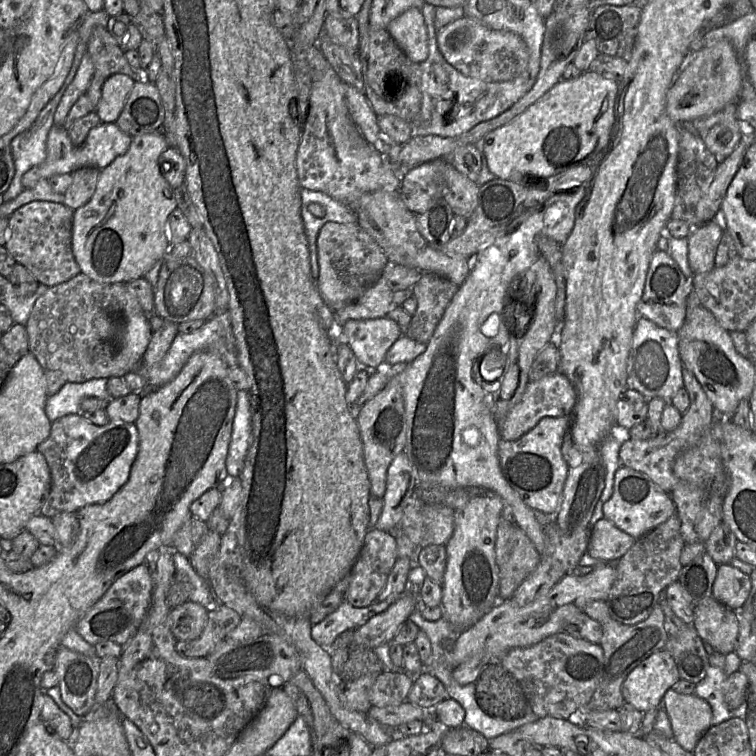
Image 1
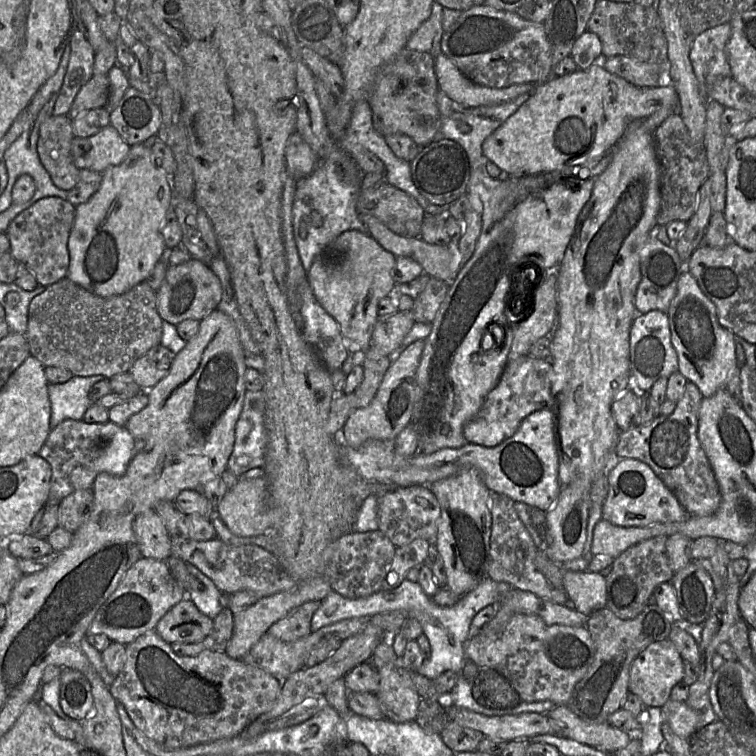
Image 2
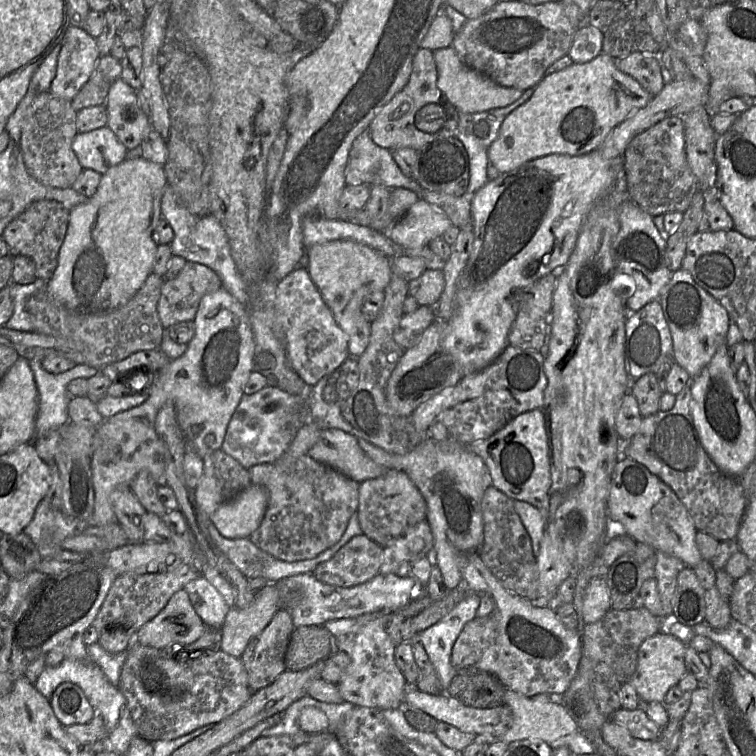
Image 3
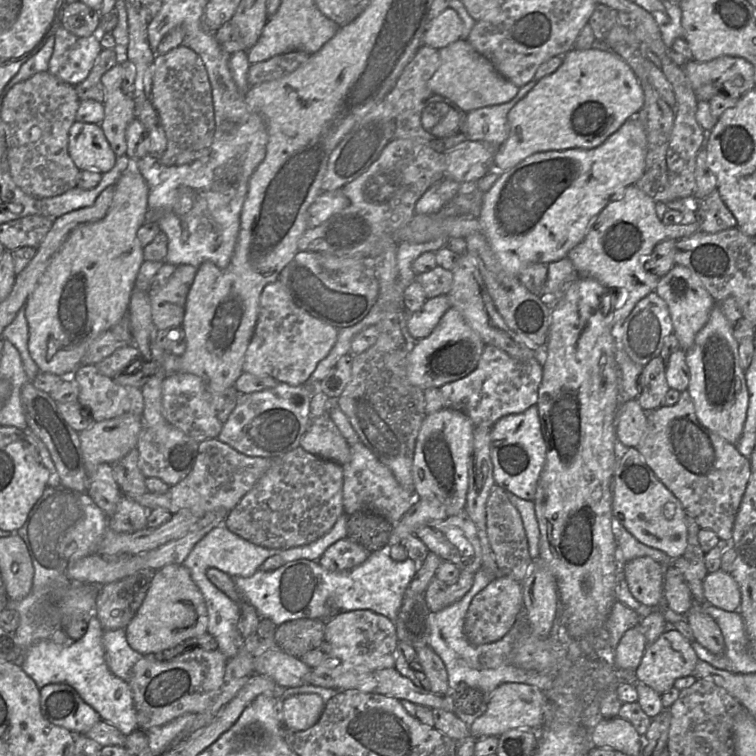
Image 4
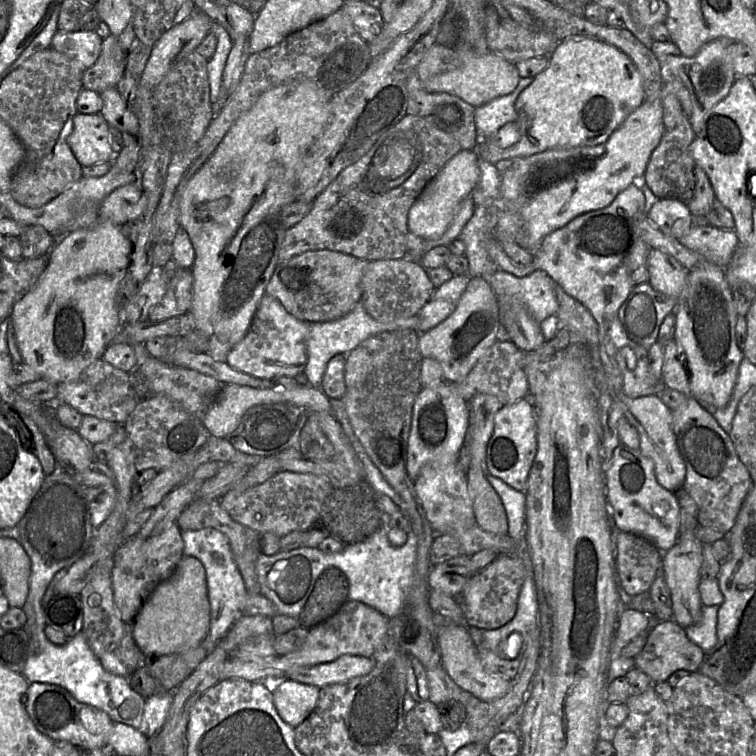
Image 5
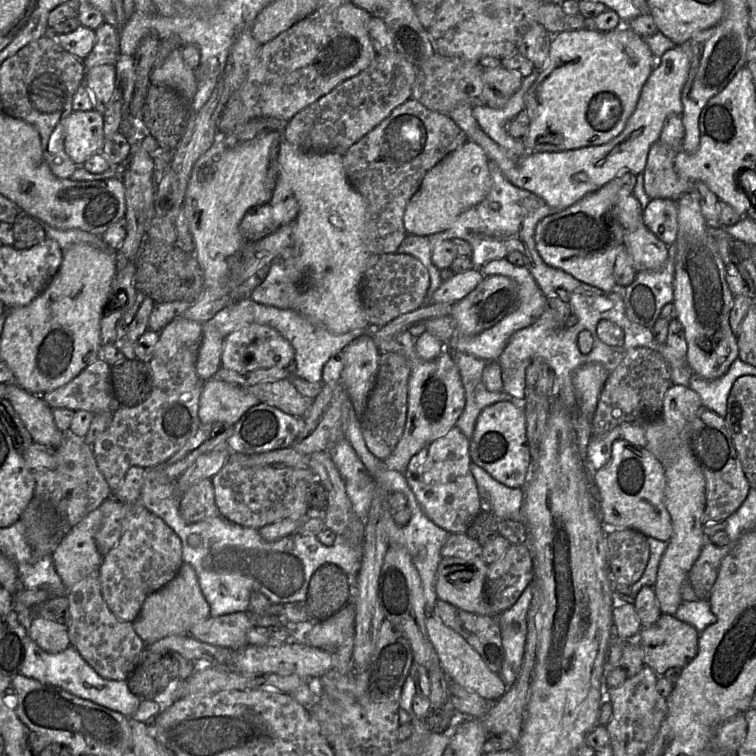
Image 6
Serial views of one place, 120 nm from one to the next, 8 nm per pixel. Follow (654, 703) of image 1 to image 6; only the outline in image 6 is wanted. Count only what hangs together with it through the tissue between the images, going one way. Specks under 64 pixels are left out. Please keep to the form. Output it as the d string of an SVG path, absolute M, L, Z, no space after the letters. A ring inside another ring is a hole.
M662 614L653 625L643 628L635 639L642 648L644 665L663 676L670 668L686 667L698 653L700 632L692 625L679 620L675 615Z

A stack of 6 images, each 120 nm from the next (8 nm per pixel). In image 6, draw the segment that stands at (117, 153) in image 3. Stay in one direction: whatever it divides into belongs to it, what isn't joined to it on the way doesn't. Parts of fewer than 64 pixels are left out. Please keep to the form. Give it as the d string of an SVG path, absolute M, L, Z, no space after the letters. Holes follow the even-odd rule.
M95 109L90 111L73 111L64 120L64 148L71 160L82 166L91 156L101 153L105 142L103 116Z

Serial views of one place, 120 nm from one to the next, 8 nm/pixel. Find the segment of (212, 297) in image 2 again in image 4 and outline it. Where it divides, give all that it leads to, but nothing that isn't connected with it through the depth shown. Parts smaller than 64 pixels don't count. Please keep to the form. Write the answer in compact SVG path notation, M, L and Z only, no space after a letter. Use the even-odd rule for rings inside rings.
M183 264L160 290L150 293L151 317L157 330L182 326L186 300L198 267Z

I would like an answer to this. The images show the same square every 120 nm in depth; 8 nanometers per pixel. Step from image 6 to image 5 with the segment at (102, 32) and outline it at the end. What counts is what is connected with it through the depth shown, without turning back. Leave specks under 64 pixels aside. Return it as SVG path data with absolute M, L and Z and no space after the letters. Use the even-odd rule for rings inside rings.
M114 35L102 39L101 53L96 62L83 72L83 88L100 94L116 87L125 72L126 54Z

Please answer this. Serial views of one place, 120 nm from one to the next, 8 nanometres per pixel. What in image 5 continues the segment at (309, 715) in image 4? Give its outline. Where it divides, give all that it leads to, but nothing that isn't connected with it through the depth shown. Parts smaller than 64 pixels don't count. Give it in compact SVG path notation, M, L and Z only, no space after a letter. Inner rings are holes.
M289 679L278 681L272 692L278 714L293 728L313 712L319 699L318 687Z

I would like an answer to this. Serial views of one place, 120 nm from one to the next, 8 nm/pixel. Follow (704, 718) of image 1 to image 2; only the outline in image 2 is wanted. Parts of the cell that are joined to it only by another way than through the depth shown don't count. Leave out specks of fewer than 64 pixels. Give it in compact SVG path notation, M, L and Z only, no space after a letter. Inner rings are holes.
M669 699L662 709L665 720L680 738L690 741L702 726L702 713L691 708L686 701Z

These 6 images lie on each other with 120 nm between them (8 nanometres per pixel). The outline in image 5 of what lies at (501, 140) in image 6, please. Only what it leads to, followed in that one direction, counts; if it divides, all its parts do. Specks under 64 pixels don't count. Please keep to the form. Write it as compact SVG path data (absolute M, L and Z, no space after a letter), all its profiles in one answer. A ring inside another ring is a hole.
M520 77L513 92L475 108L474 121L479 138L492 137L504 124L516 120L515 101L533 80L533 77Z

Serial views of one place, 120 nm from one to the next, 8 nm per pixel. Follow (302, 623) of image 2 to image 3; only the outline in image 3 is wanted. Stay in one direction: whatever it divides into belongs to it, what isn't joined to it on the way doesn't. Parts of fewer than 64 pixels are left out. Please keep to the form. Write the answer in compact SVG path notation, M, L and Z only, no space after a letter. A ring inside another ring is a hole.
M280 609L267 627L248 643L240 660L253 692L272 684L287 669L285 655L295 628L291 614Z

